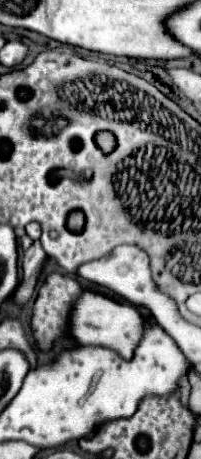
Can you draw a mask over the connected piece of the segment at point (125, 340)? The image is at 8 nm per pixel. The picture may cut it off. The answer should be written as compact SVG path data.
M83 290L83 294L79 294L79 300L75 300L75 310L71 310L69 336L75 338L75 342L105 348L111 346L111 350L115 350L125 360L133 358L133 350L139 344L141 332L143 332L143 316L135 306L121 304L99 292Z

